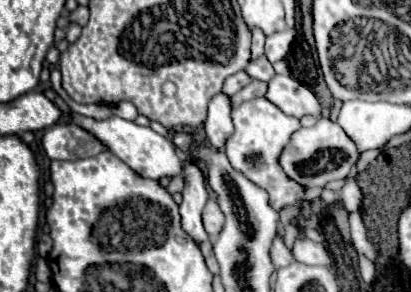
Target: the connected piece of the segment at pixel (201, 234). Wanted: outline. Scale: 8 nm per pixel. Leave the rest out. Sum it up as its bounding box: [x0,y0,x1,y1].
[179,160,209,244]

